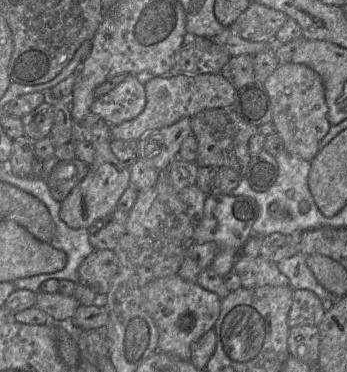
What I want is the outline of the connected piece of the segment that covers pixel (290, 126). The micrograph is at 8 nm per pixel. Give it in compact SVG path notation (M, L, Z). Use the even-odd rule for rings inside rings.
M289 62L279 65L263 85L271 102L271 122L283 141L284 150L311 162L320 150L320 141L331 127L327 119L328 106L322 78L307 65Z

